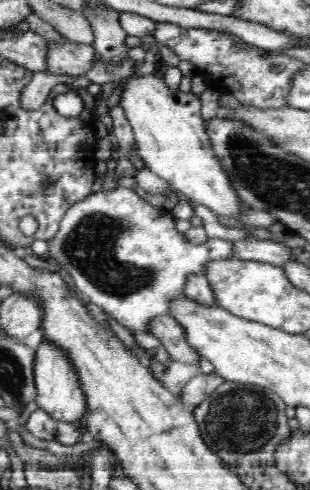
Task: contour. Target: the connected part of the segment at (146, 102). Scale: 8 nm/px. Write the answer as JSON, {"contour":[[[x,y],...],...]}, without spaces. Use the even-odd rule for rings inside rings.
{"contour":[[[157,72],[143,76],[129,74],[129,76],[121,76],[121,78],[113,78],[108,81],[117,81],[115,90],[121,92],[118,101],[119,108],[123,109],[123,113],[131,125],[139,154],[147,168],[198,204],[207,206],[217,215],[231,218],[237,212],[240,202],[235,197],[235,193],[231,192],[231,185],[227,185],[227,175],[223,173],[219,161],[215,157],[215,151],[211,148],[211,141],[208,139],[201,117],[200,99],[179,89],[169,88],[164,77],[159,78]]]}

